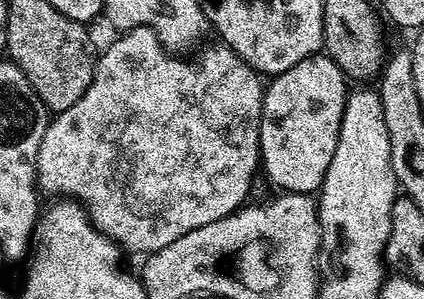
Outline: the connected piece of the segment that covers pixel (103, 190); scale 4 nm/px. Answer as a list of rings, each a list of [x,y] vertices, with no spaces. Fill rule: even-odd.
[[[143,25],[142,27],[134,27],[133,29],[123,30],[119,34],[117,41],[109,43],[105,49],[97,56],[96,69],[93,71],[93,81],[86,88],[85,94],[72,107],[69,107],[61,113],[55,114],[49,120],[46,127],[46,135],[42,135],[42,147],[38,149],[38,159],[36,160],[36,183],[41,194],[56,193],[52,195],[59,195],[64,199],[71,199],[80,202],[84,206],[88,217],[94,222],[97,229],[101,229],[110,240],[116,242],[125,254],[141,253],[147,255],[150,253],[157,253],[162,251],[162,247],[170,247],[170,243],[174,243],[174,239],[182,239],[182,235],[190,235],[190,231],[198,231],[198,227],[206,227],[206,223],[214,223],[218,219],[222,219],[226,215],[237,212],[249,200],[248,192],[252,189],[252,180],[255,179],[256,173],[258,177],[258,170],[261,168],[262,162],[260,159],[260,120],[262,119],[262,103],[264,102],[264,91],[266,88],[266,81],[261,74],[256,70],[251,69],[242,58],[234,52],[229,45],[223,43],[215,43],[209,49],[204,49],[200,53],[200,58],[191,65],[188,61],[183,61],[183,56],[177,55],[165,49],[163,43],[158,39],[158,35],[150,27]]]

